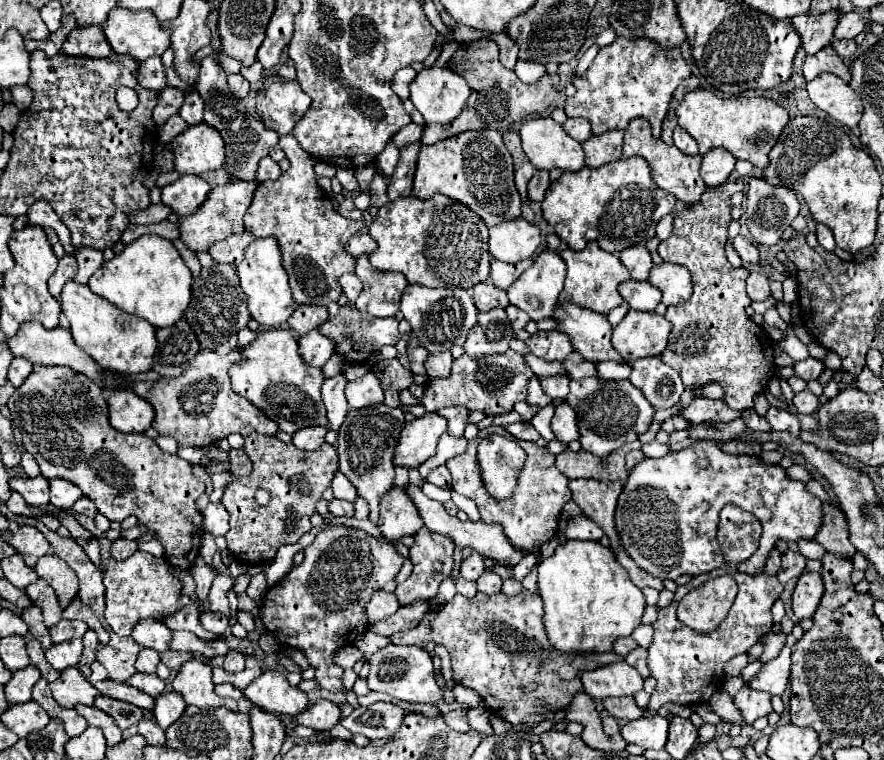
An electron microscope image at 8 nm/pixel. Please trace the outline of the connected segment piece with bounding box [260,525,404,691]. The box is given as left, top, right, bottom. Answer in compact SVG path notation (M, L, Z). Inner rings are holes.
M342 525L328 527L320 531L314 543L304 549L304 561L298 567L294 567L284 577L284 581L268 589L268 593L262 599L262 607L260 607L262 623L282 645L298 649L308 657L310 665L316 669L314 681L320 687L328 691L342 691L344 669L338 667L332 661L332 657L336 649L354 643L356 637L368 629L366 603L370 601L374 591L378 591L384 583L392 581L398 575L402 565L404 565L404 557L398 555L396 547L390 545L388 541L376 539L374 535L368 535L362 529L352 529L352 527L342 527Z

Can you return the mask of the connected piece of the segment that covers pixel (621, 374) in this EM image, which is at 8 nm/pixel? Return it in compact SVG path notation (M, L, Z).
M618 361L598 363L598 377L600 379L628 379L630 377L630 365L618 363Z

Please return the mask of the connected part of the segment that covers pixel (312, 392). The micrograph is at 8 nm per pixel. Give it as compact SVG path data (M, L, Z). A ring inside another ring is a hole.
M288 329L260 331L258 337L254 339L254 343L244 347L242 359L230 367L230 383L232 383L234 393L238 393L238 395L246 397L250 403L254 403L254 407L258 407L268 419L276 421L278 427L288 435L294 435L294 431L310 427L310 425L328 425L326 407L320 399L322 381L324 381L322 371L306 365L302 361L302 357L298 355L298 341L292 337L292 331L288 331Z

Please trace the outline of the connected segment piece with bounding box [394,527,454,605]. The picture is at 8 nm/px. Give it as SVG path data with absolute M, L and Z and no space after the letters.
M422 527L416 535L414 535L414 545L410 549L410 559L414 565L412 575L396 587L396 597L400 601L400 605L410 605L414 601L430 601L438 595L438 587L440 583L450 575L452 571L452 551L454 551L454 543L450 543L450 539L446 539L444 535L438 535L434 531L428 531L426 527Z

